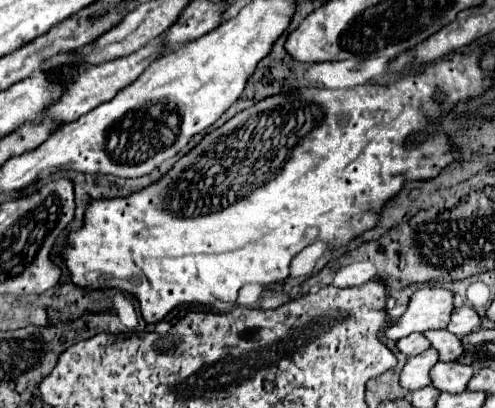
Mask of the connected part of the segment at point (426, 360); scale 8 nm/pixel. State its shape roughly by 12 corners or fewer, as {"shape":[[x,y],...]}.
{"shape":[[428,349],[410,357],[400,385],[416,391],[430,385],[430,369],[438,353]]}

